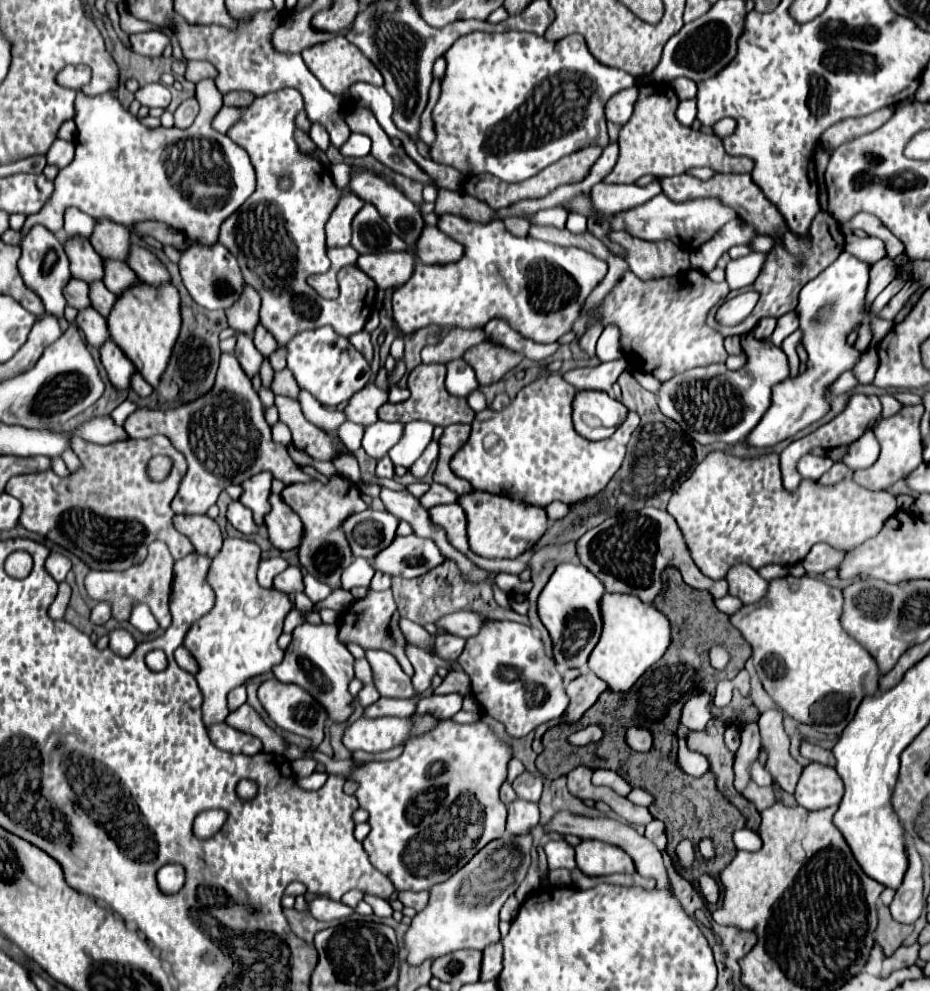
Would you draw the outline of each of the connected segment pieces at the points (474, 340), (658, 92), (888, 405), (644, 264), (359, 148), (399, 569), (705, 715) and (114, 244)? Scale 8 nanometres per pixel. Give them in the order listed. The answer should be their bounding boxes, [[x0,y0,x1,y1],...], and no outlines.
[[422,330,486,362],[604,82,754,184],[879,395,902,418],[610,232,690,278],[340,134,372,156],[370,534,446,578],[682,694,712,730],[90,220,130,262]]

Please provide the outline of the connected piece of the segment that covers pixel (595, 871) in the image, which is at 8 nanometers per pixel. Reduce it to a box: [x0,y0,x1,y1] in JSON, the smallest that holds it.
[574,840,636,876]

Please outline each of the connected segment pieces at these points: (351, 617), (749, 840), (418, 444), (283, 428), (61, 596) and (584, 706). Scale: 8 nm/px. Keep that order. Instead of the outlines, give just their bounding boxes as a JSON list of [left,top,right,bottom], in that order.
[[340,590,412,676],[734,828,762,850],[388,421,434,468],[272,424,292,446],[50,582,72,620],[564,672,608,722]]

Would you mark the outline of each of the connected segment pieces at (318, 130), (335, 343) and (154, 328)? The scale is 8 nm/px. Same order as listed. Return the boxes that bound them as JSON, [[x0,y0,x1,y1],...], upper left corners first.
[[310,124,330,150],[286,326,372,408],[108,284,180,388]]

